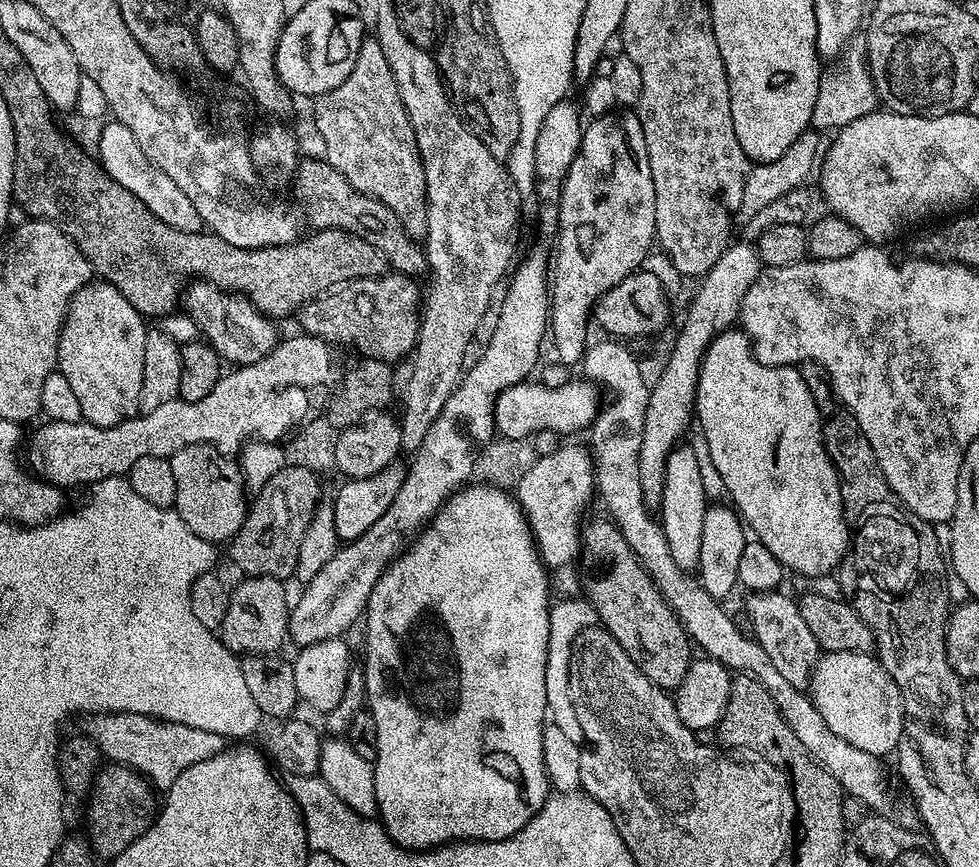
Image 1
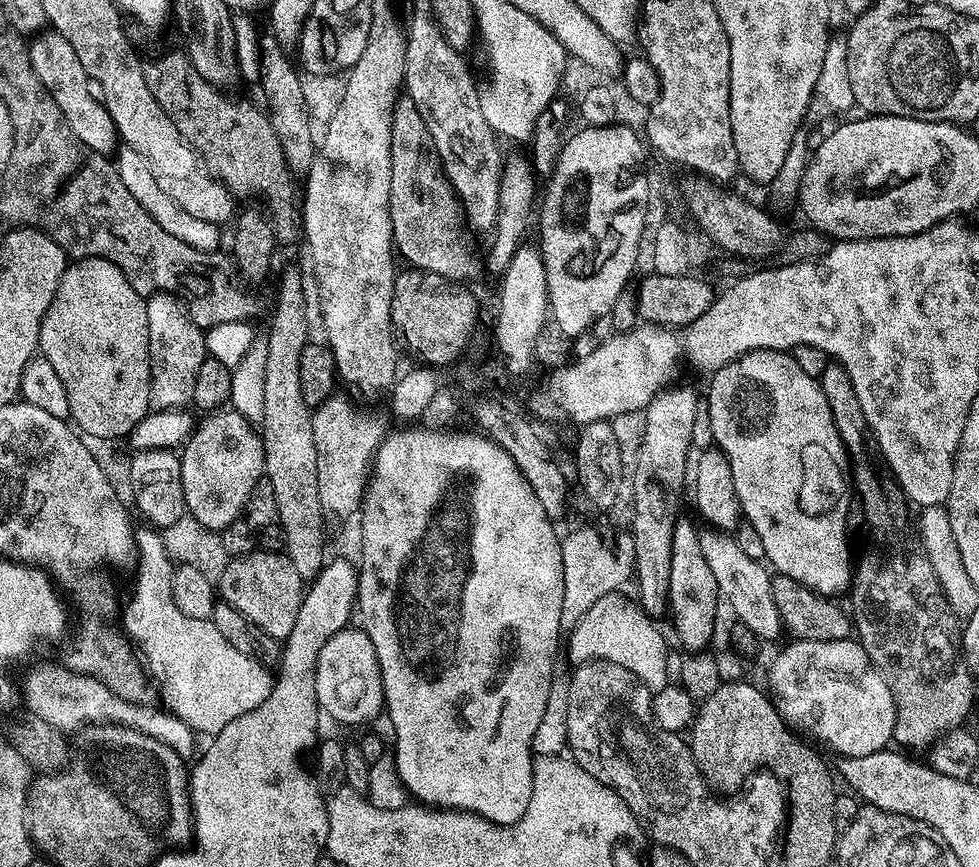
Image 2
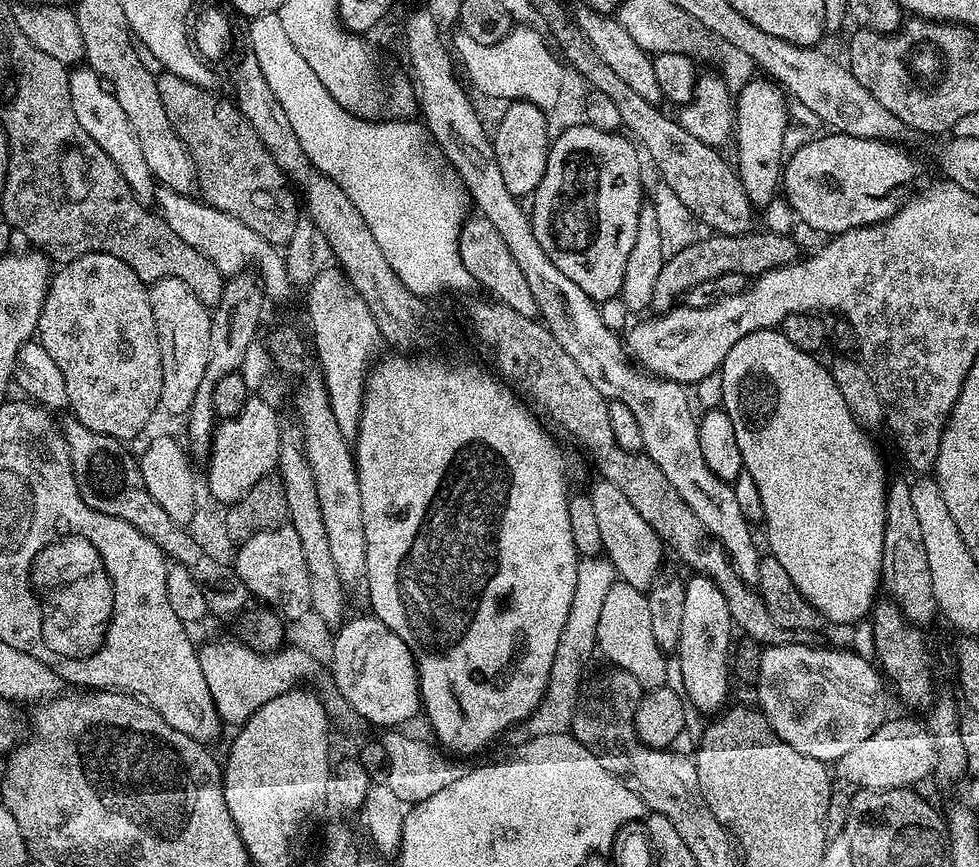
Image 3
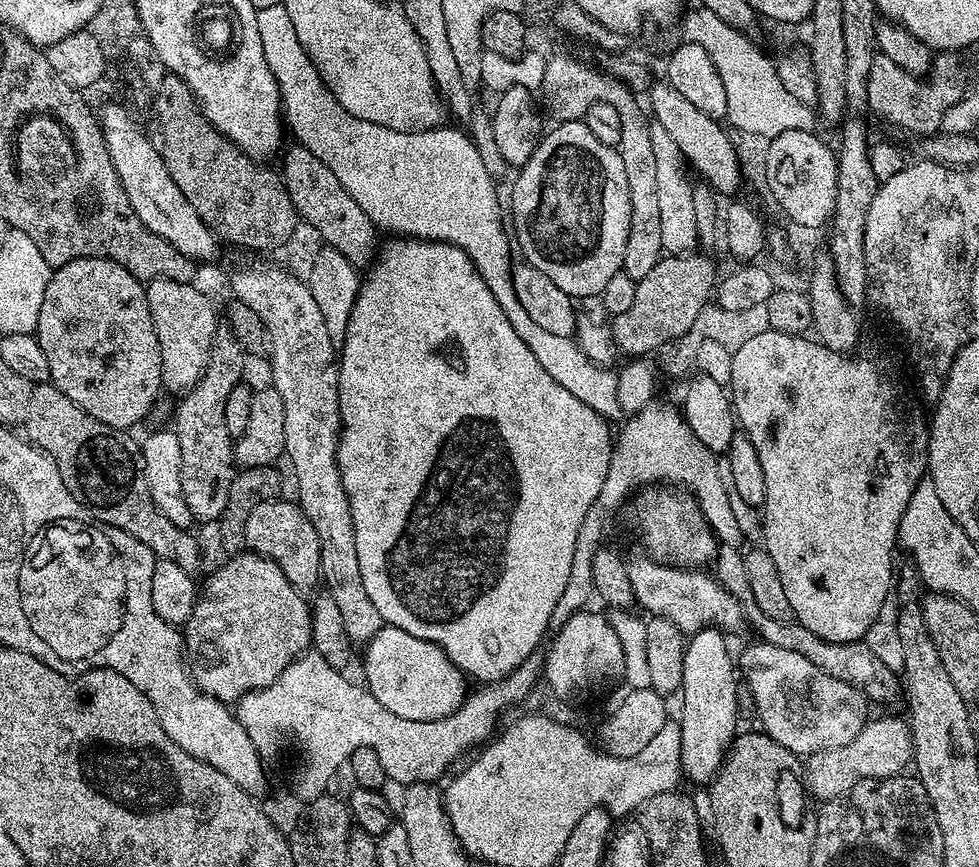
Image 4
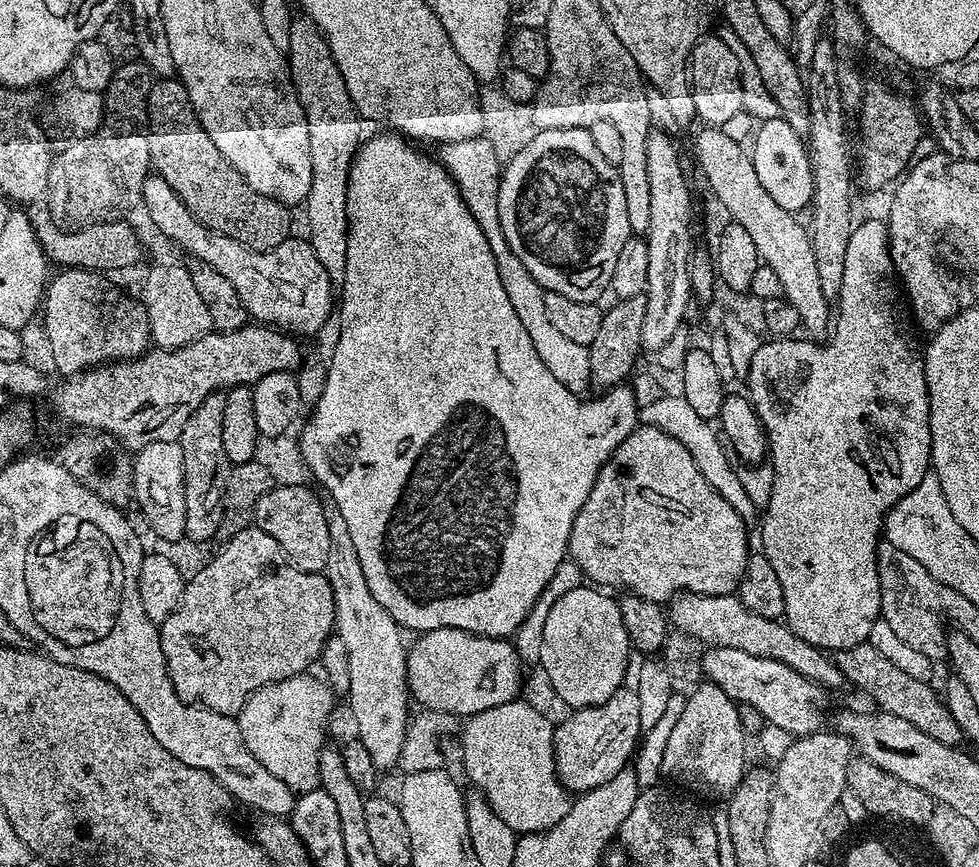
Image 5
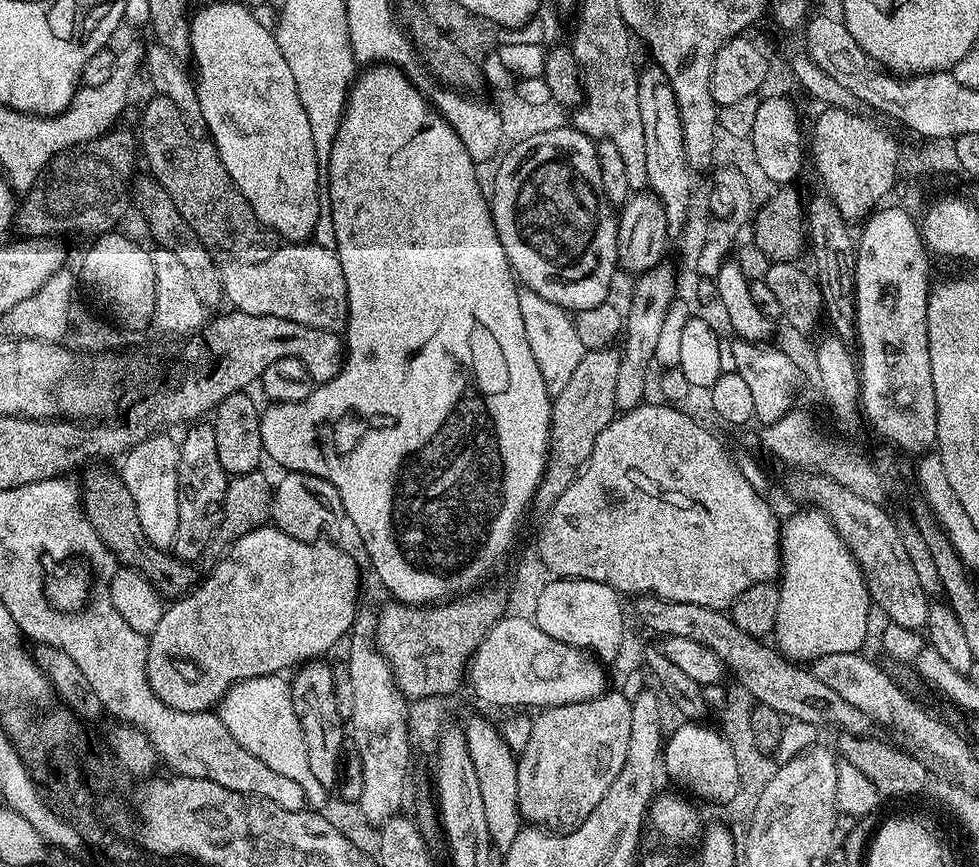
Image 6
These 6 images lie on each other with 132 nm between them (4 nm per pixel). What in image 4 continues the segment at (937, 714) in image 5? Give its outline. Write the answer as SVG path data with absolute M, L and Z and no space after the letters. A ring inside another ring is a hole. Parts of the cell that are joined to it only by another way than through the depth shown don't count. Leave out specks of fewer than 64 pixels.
M720 544L714 561L715 579L723 584L725 590L740 603L744 611L745 621L757 632L759 639L770 646L778 646L781 650L794 650L794 654L802 654L818 670L830 674L830 678L838 678L838 682L846 682L846 686L854 686L864 699L876 704L888 704L891 700L900 700L902 696L902 680L899 675L892 673L892 668L880 656L872 653L868 642L855 640L854 642L826 642L826 638L818 638L811 630L806 630L795 622L783 624L774 622L774 618L766 618L762 610L758 610L758 602L754 602L754 594L750 594L750 582L746 575L744 552L738 548L731 548Z

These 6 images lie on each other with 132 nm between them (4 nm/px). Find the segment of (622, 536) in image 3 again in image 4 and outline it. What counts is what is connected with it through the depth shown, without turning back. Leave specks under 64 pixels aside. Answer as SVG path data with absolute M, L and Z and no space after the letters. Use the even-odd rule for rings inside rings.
M644 552L629 557L627 572L630 584L634 586L636 604L648 611L649 617L661 616L685 634L700 631L702 628L718 628L725 634L736 632L745 627L744 611L738 601L719 580L707 571L699 569L679 568L667 562L659 561Z

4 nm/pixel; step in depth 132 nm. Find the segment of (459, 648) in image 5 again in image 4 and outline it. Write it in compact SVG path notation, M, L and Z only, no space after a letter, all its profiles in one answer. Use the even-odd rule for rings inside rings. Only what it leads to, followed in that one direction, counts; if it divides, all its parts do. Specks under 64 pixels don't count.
M391 626L380 628L363 652L363 683L371 696L378 698L390 714L398 714L398 718L410 718L413 722L446 718L461 708L469 695L464 673L450 662L448 655L434 642L414 638L406 630Z

